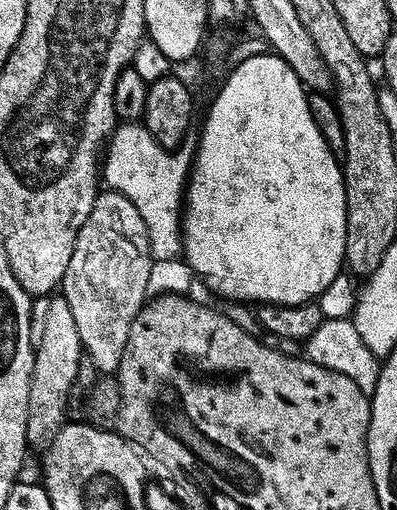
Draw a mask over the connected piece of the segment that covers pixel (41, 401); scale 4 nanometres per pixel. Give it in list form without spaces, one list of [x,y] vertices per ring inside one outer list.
[[[63,298],[53,299],[42,344],[34,351],[36,365],[30,386],[28,442],[33,449],[46,450],[69,419],[68,399],[78,378],[80,360],[86,354],[82,346],[82,338],[78,338],[78,326],[74,322],[74,314],[70,314],[70,306]]]

